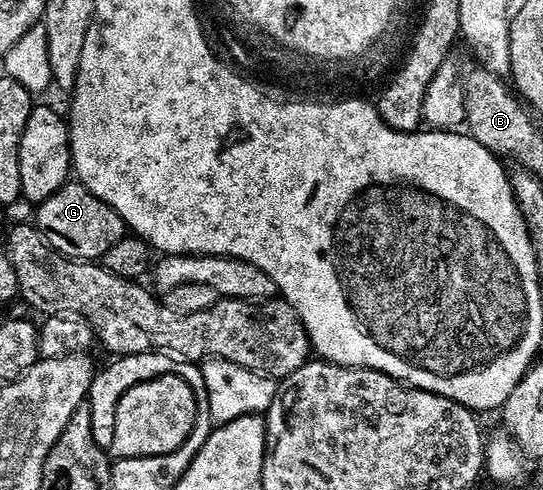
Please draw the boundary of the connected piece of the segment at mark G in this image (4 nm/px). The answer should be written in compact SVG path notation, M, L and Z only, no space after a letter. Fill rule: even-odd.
M78 180L69 181L45 199L36 212L36 227L48 237L49 244L63 255L77 260L95 262L102 259L107 250L111 250L115 242L121 241L129 232L122 216L113 207L95 198Z

